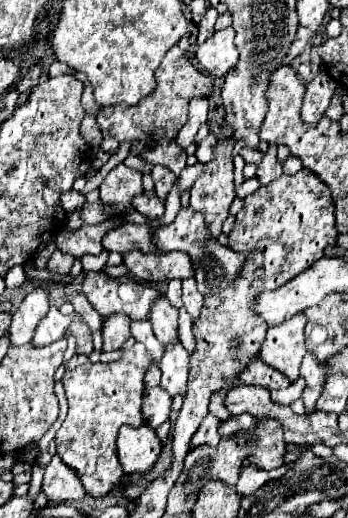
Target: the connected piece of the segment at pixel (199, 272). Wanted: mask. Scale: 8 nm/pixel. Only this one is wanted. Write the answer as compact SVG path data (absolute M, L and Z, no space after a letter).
M190 206L180 208L180 212L174 218L172 224L156 224L156 226L152 226L152 238L154 238L154 244L158 246L160 252L180 250L180 252L190 256L192 266L194 266L194 278L196 278L198 290L202 294L218 294L242 270L244 256L240 252L230 250L228 246L222 246L216 240L210 240L210 230L206 230L206 222L204 222L202 214L198 214L196 210L190 210Z

